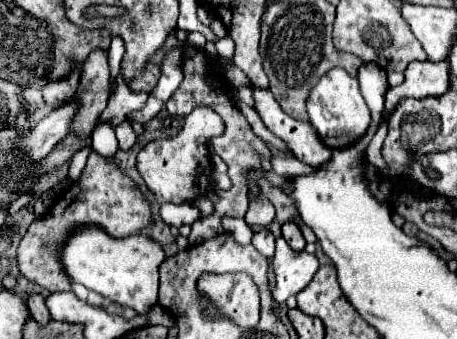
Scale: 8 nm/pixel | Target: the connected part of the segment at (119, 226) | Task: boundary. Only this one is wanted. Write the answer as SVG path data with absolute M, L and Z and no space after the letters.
M97 152L89 154L81 178L63 190L49 214L43 220L33 222L27 234L21 238L17 248L17 264L21 274L49 292L71 290L71 280L59 264L59 246L71 234L71 230L81 224L99 224L113 238L125 238L153 226L151 204L137 190L133 178L123 174L113 160L107 160Z

